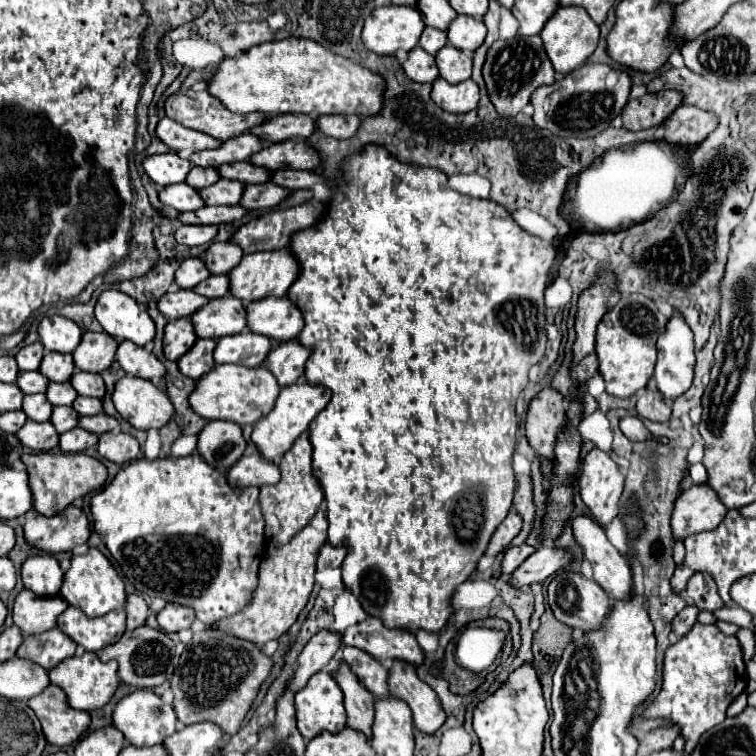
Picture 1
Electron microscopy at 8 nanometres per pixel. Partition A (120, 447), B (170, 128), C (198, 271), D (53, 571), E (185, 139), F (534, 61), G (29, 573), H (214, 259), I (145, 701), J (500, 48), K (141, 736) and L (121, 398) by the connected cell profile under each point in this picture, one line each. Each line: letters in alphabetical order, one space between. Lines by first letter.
A
B E
C
D G
F J
H
I K
L

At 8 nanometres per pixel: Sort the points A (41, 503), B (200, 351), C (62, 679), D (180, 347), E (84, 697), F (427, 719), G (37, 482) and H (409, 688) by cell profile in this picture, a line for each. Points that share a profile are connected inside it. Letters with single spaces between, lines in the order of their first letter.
A G
B
C E
D
F H

